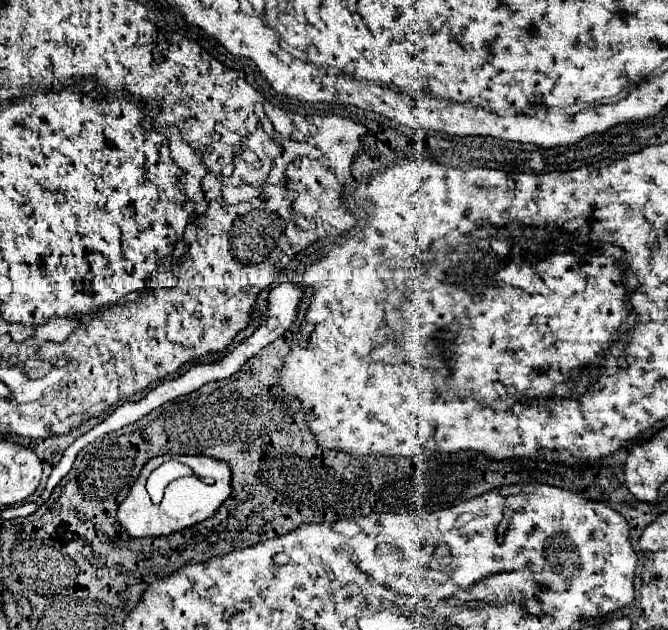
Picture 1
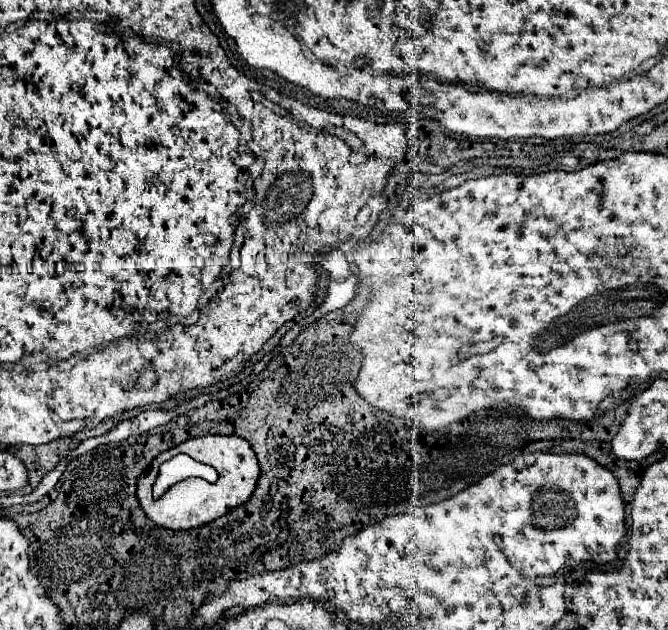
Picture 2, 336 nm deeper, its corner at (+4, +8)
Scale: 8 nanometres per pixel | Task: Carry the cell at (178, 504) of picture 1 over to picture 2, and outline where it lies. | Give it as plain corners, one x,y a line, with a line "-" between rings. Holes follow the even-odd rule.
238,436
192,438
192,440
186,440
186,442
182,442
182,444
178,444
176,448
170,450
170,458
174,458
178,454
188,454
190,458
194,458
202,464
210,464
218,472
218,480
214,484
210,484
202,478
189,478
174,485
161,498
154,499
152,486
156,482
158,468
164,462
164,456
158,456
150,464
150,468
140,476
138,490
136,490
142,510
146,512
146,516
154,524
158,524
162,528
170,528
170,530
198,528
198,526
204,526
204,524
224,516
232,508
248,502
248,498
252,496
252,492
256,488
256,482
258,482
258,476
260,476
260,466
258,466
254,450
250,448
250,444
244,438
238,438

